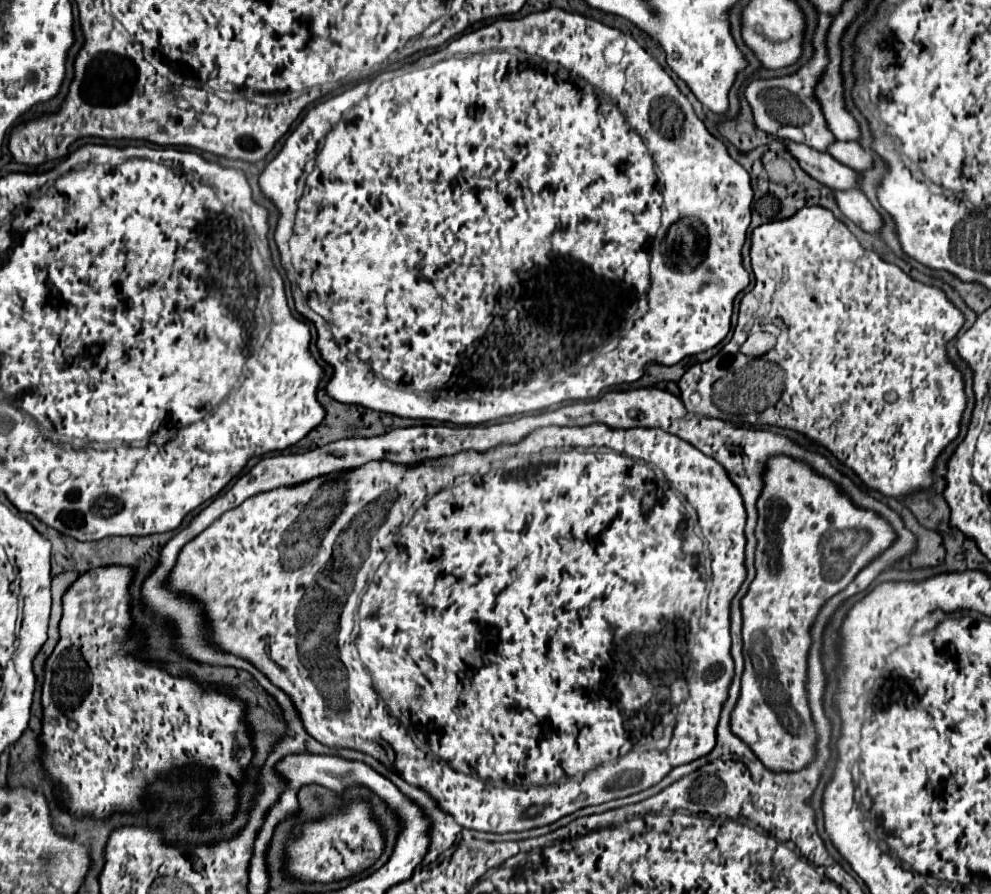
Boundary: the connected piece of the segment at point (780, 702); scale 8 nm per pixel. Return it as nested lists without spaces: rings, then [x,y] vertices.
[[[777,456],[771,458],[771,462],[767,462],[767,470],[765,470],[765,488],[761,492],[761,498],[757,502],[759,508],[759,520],[757,520],[757,528],[755,528],[755,536],[757,536],[757,552],[755,552],[755,568],[757,568],[757,576],[749,588],[749,592],[745,594],[745,598],[741,600],[741,608],[743,608],[743,656],[745,656],[745,672],[741,678],[741,696],[737,700],[737,706],[731,714],[731,730],[735,736],[739,736],[745,744],[751,746],[751,750],[755,752],[755,756],[769,768],[769,770],[801,770],[813,756],[815,756],[815,730],[813,730],[813,722],[811,722],[811,714],[807,708],[807,692],[805,692],[805,668],[807,668],[807,654],[805,650],[809,650],[811,644],[811,624],[815,622],[815,616],[819,612],[819,608],[823,606],[823,602],[831,596],[835,596],[837,592],[841,592],[853,578],[855,574],[865,568],[877,554],[881,554],[893,540],[895,534],[891,532],[891,526],[877,516],[871,510],[861,510],[857,508],[847,494],[843,494],[831,480],[827,480],[825,476],[819,476],[817,472],[813,472],[807,464],[795,462],[787,456]]]

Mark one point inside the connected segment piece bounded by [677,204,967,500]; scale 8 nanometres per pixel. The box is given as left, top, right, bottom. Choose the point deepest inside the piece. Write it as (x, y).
(866, 374)

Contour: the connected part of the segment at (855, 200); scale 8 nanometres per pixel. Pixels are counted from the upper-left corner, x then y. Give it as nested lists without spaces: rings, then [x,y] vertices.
[[[861,190],[835,192],[835,198],[837,198],[841,212],[865,232],[879,232],[883,228],[881,214],[871,206],[871,202]]]

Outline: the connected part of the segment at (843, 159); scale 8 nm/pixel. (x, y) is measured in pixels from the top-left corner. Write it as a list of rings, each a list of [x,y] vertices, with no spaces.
[[[835,142],[829,146],[829,154],[835,160],[839,160],[841,164],[845,164],[857,172],[865,172],[865,170],[873,168],[871,152],[863,150],[857,142]]]

